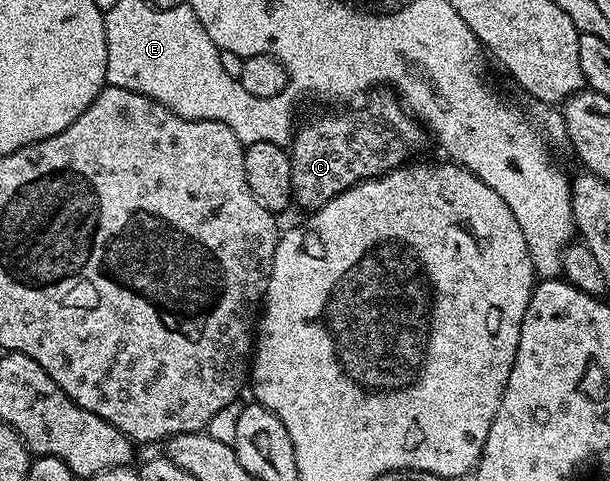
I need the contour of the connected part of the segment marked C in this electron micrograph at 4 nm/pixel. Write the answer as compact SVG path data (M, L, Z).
M382 93L371 94L371 99L355 111L346 111L343 115L318 115L295 130L288 147L290 194L295 204L310 207L306 209L323 207L332 201L332 197L365 179L387 175L389 171L407 166L417 156L414 154L422 147L423 128L393 94L378 94Z

